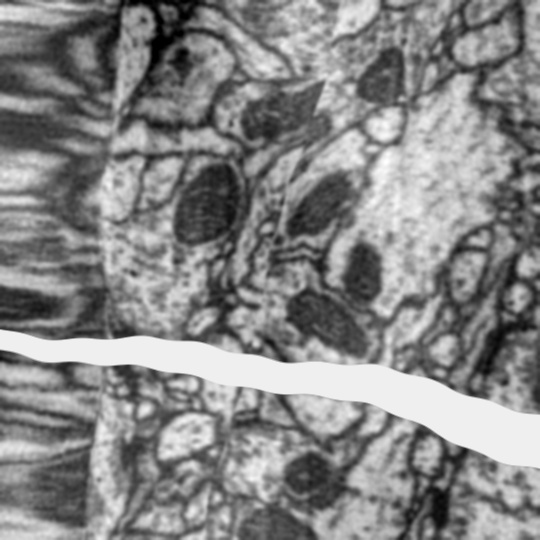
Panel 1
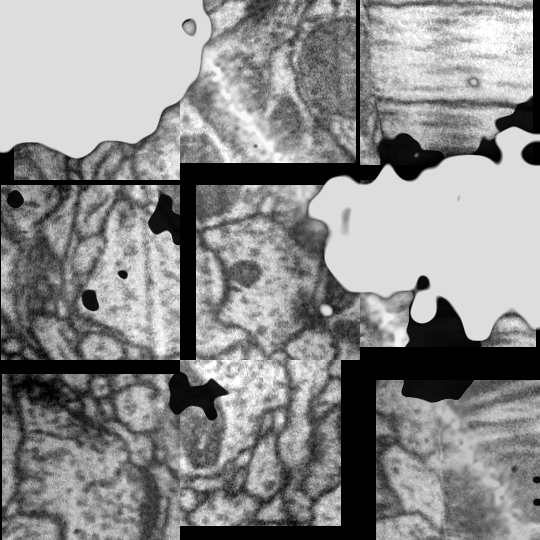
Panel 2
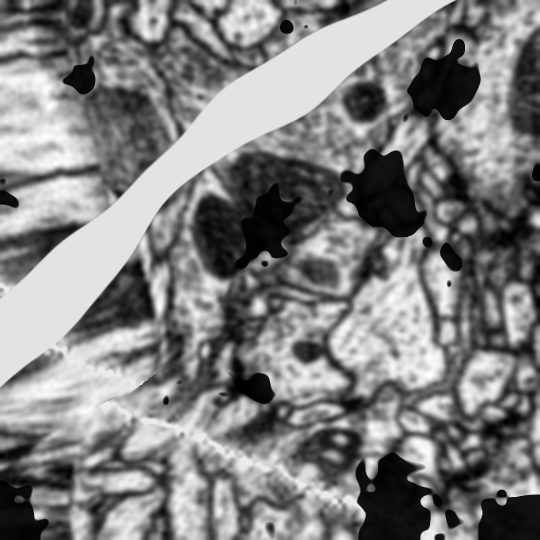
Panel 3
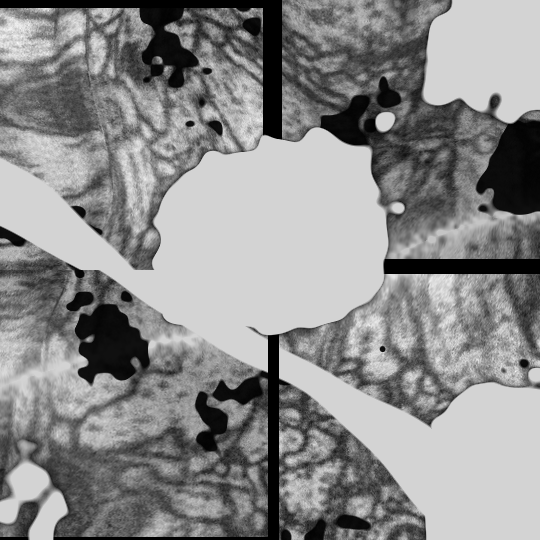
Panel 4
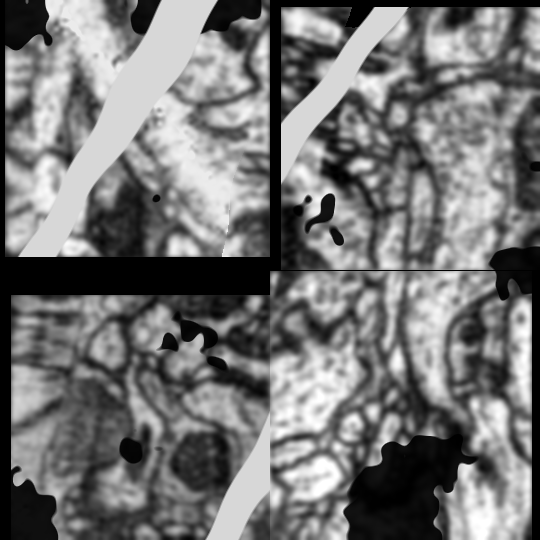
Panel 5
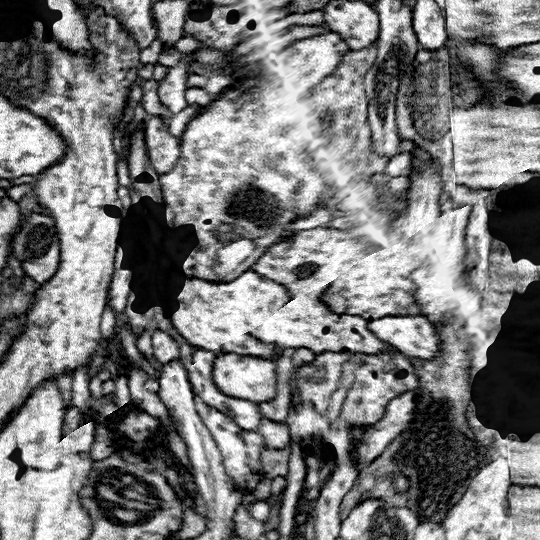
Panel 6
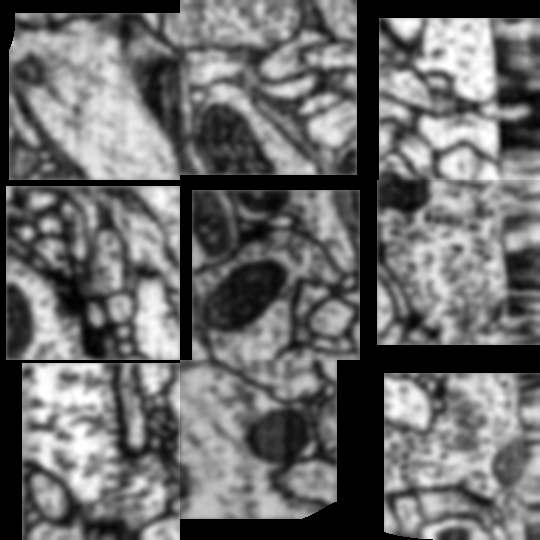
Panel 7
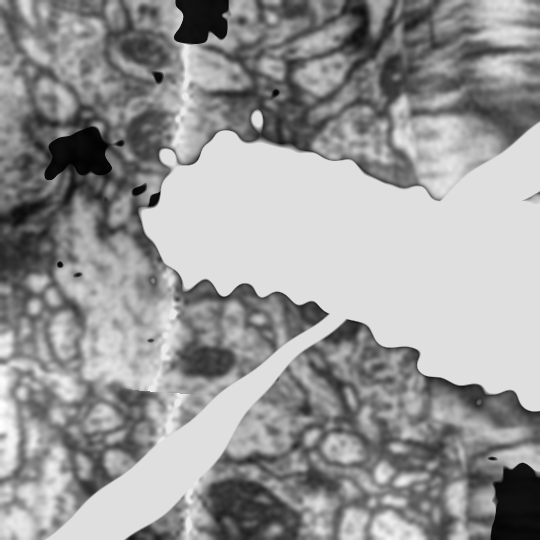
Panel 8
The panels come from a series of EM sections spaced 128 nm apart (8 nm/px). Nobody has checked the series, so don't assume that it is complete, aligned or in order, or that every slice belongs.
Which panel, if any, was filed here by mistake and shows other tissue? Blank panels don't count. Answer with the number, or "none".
none

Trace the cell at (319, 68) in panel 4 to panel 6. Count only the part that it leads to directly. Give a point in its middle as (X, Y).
(188, 47)

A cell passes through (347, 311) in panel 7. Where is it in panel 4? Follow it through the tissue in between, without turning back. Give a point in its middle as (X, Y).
(74, 388)

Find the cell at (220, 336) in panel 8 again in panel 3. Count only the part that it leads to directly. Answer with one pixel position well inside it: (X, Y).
(284, 361)

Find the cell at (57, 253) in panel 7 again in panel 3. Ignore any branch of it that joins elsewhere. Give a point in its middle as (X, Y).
(483, 379)

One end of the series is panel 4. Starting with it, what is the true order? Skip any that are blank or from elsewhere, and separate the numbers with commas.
4, 6, 5, 2, 3, 8, 1, 7

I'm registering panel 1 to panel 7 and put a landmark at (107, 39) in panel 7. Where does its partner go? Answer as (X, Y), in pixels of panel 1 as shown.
(478, 70)

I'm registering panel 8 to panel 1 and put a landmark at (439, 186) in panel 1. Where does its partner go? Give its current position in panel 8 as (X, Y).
(83, 264)

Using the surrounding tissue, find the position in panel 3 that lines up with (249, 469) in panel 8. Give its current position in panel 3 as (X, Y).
(332, 418)

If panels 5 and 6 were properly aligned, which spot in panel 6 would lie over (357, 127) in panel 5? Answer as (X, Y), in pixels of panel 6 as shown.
(180, 47)

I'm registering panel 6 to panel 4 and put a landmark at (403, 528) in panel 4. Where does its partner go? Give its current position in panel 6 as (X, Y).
(137, 469)

